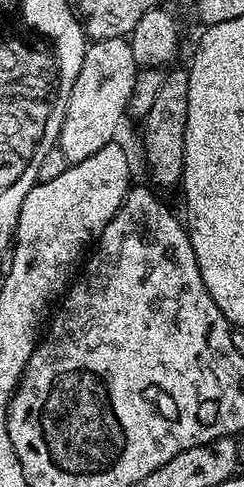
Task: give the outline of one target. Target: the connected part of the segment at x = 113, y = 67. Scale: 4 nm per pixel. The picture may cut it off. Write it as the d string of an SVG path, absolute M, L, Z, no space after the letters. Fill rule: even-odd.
M127 38L101 40L88 45L81 72L77 72L77 80L73 80L73 92L69 92L57 148L45 155L41 168L37 168L39 182L54 180L67 170L69 163L85 160L93 156L93 152L105 148L105 144L116 141L115 133L131 104L136 69L133 48Z

